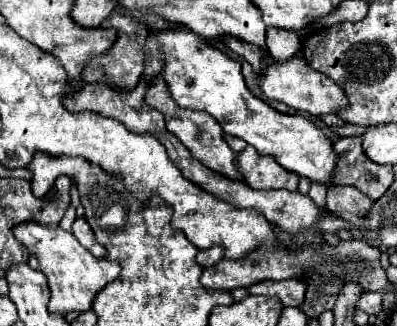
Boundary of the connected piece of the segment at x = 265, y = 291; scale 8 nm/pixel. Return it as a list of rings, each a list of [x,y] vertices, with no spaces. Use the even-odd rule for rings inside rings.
[[[263,280],[259,284],[253,284],[251,288],[247,288],[249,294],[263,294],[263,296],[279,296],[283,306],[301,306],[305,292],[307,292],[307,284],[303,280]]]

